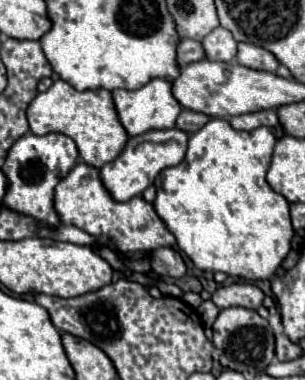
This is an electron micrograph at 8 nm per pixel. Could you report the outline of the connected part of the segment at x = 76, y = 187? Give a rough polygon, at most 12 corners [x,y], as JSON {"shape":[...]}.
{"shape":[[74,166],[54,210],[118,252],[176,246],[152,204],[114,202],[98,170]]}

